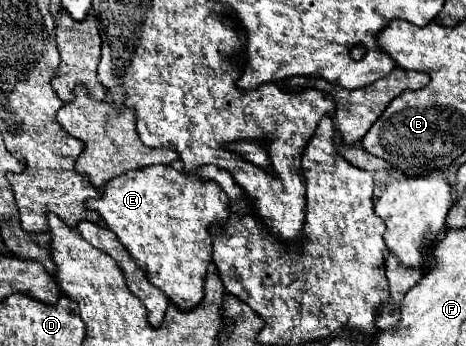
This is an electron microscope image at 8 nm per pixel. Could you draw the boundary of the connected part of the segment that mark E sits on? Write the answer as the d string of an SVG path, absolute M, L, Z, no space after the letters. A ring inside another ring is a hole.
M153 165L149 169L135 169L111 179L109 185L101 189L101 197L89 199L85 205L103 217L105 225L125 245L139 269L143 269L149 283L161 289L175 307L189 311L203 301L203 283L213 259L211 227L225 225L229 219L229 199L221 187L213 185L213 181L201 181L193 173L187 175L177 171L171 165Z

